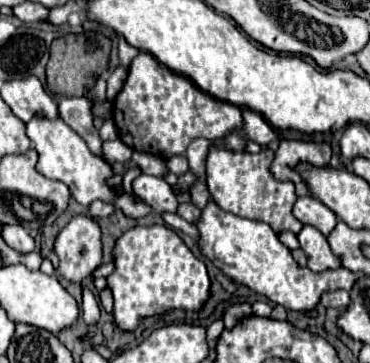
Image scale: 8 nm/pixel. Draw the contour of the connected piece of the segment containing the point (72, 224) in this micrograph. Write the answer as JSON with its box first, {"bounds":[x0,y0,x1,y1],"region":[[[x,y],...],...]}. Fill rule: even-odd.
{"bounds":[55,215,103,283],"region":[[[75,215],[57,235],[55,253],[59,255],[57,275],[81,283],[89,277],[103,259],[101,227],[89,215]]]}

